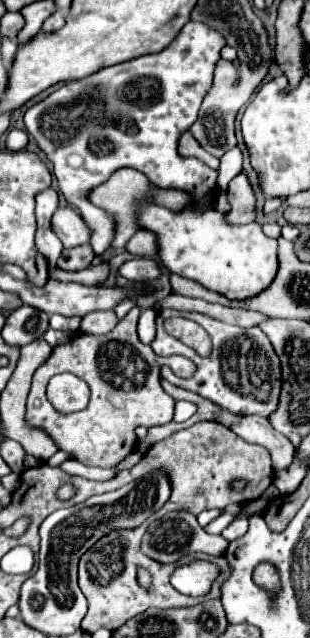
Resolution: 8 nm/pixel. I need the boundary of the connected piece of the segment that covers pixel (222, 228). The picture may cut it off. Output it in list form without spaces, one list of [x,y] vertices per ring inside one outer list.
[[[186,23],[176,39],[158,53],[148,53],[120,65],[112,65],[108,69],[100,69],[92,77],[84,81],[72,81],[62,85],[58,91],[48,95],[44,101],[30,107],[24,115],[26,131],[36,139],[38,147],[48,155],[54,165],[54,175],[58,179],[58,187],[66,197],[68,205],[76,207],[84,221],[88,223],[92,235],[90,245],[96,255],[102,255],[112,237],[110,223],[96,223],[96,207],[90,201],[92,189],[110,179],[116,169],[132,167],[148,177],[154,187],[160,189],[180,189],[188,193],[190,203],[182,211],[172,211],[164,205],[156,205],[152,201],[142,201],[138,207],[138,225],[156,235],[158,259],[160,265],[180,277],[194,279],[204,287],[228,297],[228,299],[246,299],[258,295],[266,289],[278,269],[276,259],[276,239],[270,239],[262,233],[260,225],[232,225],[226,221],[224,213],[214,209],[214,193],[218,171],[210,169],[196,157],[182,157],[178,149],[178,139],[186,133],[192,123],[198,119],[198,109],[202,105],[204,95],[210,91],[212,73],[220,59],[220,49],[226,45],[224,37],[202,23]]]

